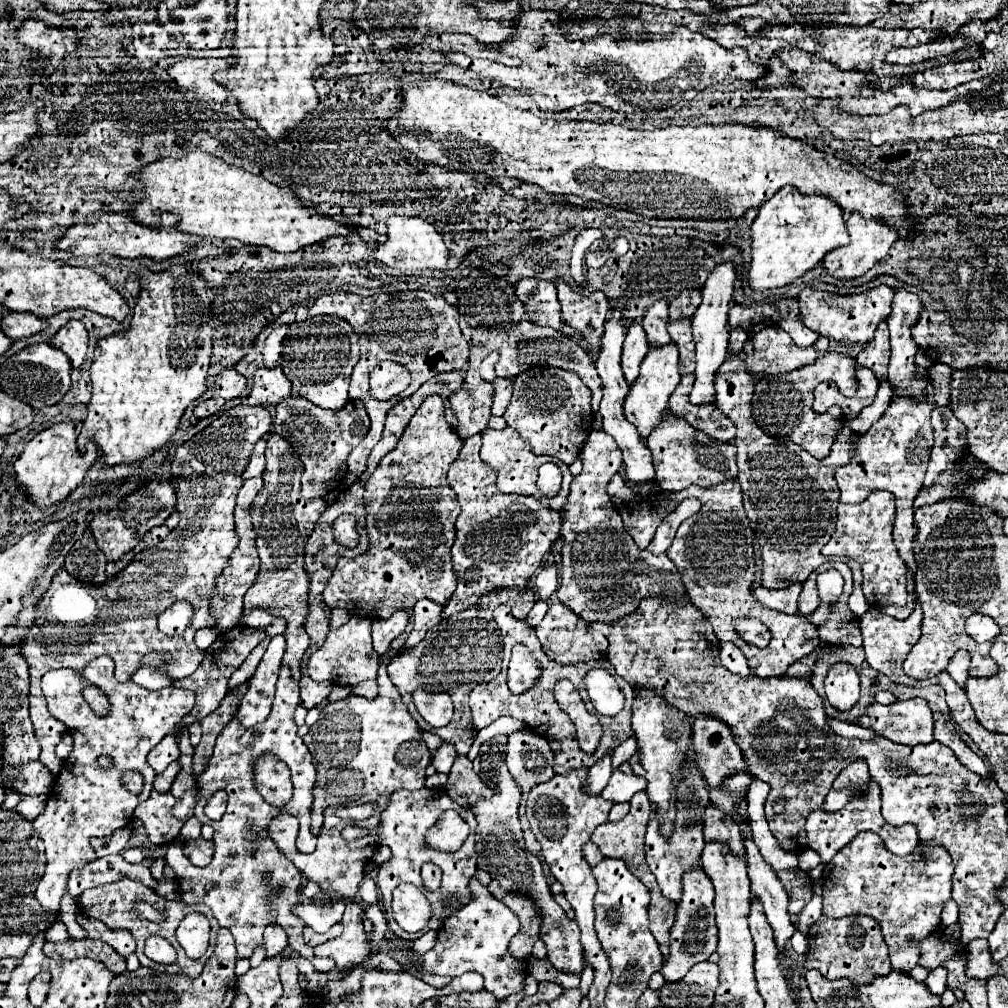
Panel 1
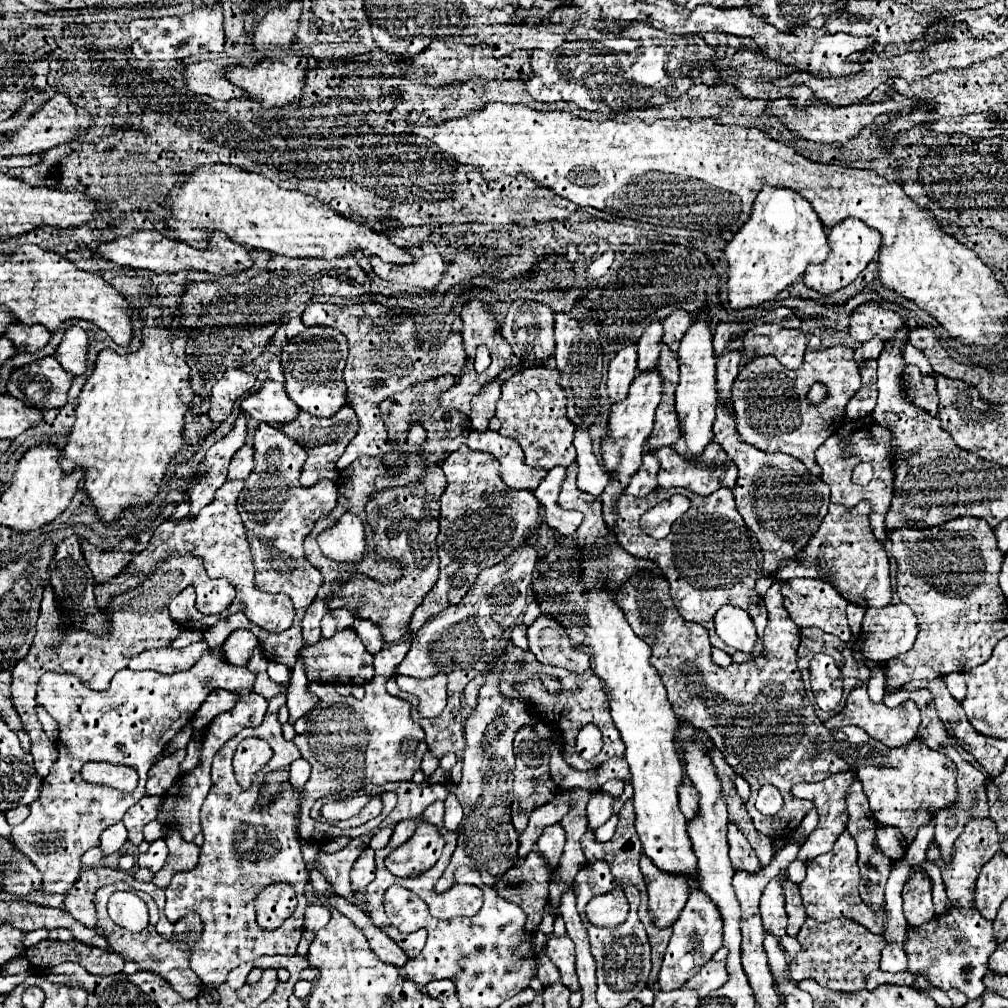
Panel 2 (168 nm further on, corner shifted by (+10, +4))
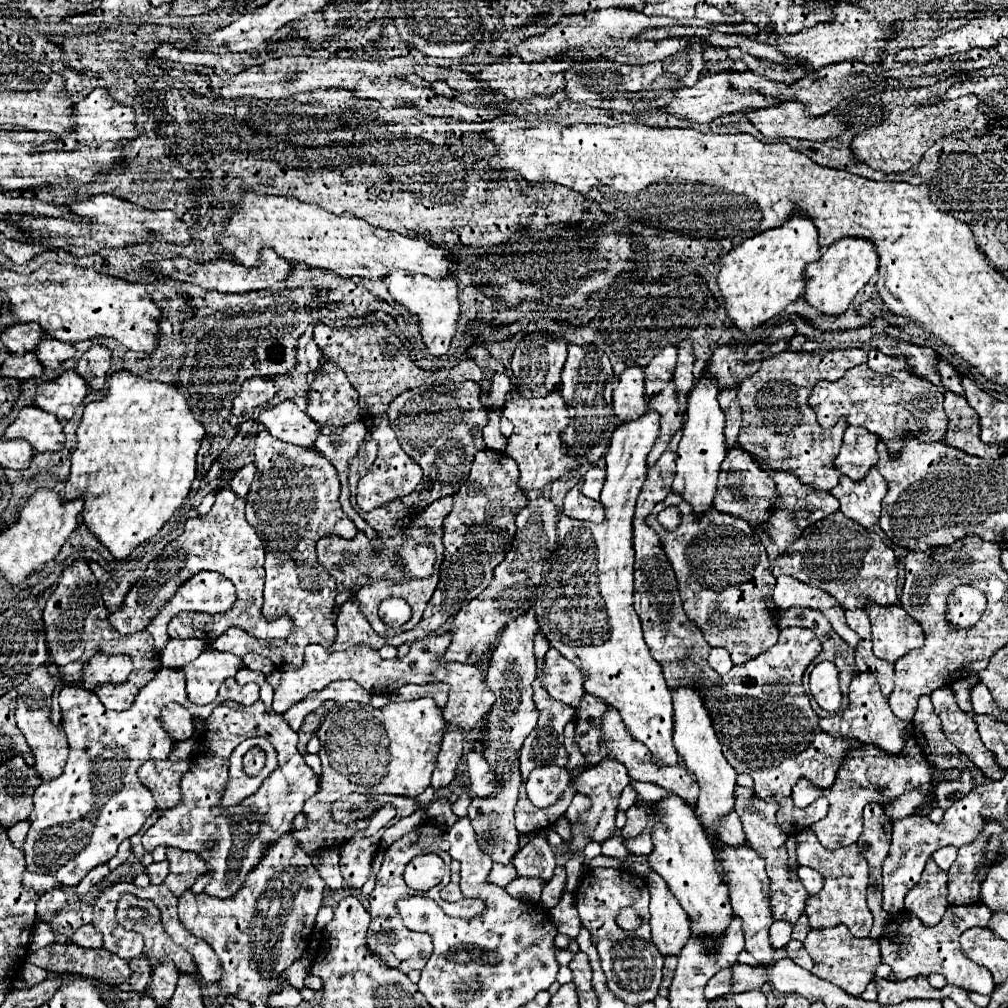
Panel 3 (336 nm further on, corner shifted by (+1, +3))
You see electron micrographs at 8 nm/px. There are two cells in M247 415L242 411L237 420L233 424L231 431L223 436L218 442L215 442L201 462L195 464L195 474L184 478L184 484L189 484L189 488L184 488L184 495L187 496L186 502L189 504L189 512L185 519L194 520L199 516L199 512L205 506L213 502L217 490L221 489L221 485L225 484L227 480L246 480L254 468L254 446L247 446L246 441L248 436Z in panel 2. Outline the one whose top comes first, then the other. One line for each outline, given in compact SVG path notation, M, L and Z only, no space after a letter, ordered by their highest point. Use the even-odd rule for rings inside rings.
M242 411L238 416L237 420L233 424L233 428L231 431L223 436L218 442L215 442L207 453L205 454L205 458L201 460L201 462L197 462L195 464L195 474L193 476L189 476L189 478L184 478L184 484L189 484L189 488L184 488L184 495L187 496L186 502L189 504L189 512L185 519L194 520L199 516L199 512L205 506L213 502L213 499L216 496L217 490L221 489L221 485L227 482L227 474L228 474L228 466L231 462L231 459L235 455L235 452L246 444L247 436L248 436L248 428L247 428L247 415L245 411Z
M241 446L231 459L228 466L227 479L246 480L254 468L254 446Z

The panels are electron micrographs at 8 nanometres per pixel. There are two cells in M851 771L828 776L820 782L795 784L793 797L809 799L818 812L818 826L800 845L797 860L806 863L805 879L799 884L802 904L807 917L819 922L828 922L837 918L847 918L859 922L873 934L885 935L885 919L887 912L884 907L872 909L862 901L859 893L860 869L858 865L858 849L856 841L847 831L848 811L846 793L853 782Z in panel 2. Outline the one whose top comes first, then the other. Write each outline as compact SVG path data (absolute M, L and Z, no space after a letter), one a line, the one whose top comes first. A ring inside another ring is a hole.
M851 771L837 773L835 775L828 776L820 782L807 782L795 784L792 789L793 797L801 799L809 799L813 802L814 807L818 812L818 826L813 830L812 834L809 834L804 840L803 844L800 845L799 852L797 854L797 860L800 862L807 863L813 858L817 858L820 854L826 854L833 849L835 841L841 833L847 828L848 823L848 811L846 806L846 793L853 782L854 775Z
M847 829L835 841L833 849L826 854L806 863L805 879L799 884L802 904L807 917L815 918L819 922L828 922L837 918L847 918L859 922L873 934L885 935L885 919L887 912L884 907L872 909L862 901L859 893L860 869L858 865L858 849L856 841Z

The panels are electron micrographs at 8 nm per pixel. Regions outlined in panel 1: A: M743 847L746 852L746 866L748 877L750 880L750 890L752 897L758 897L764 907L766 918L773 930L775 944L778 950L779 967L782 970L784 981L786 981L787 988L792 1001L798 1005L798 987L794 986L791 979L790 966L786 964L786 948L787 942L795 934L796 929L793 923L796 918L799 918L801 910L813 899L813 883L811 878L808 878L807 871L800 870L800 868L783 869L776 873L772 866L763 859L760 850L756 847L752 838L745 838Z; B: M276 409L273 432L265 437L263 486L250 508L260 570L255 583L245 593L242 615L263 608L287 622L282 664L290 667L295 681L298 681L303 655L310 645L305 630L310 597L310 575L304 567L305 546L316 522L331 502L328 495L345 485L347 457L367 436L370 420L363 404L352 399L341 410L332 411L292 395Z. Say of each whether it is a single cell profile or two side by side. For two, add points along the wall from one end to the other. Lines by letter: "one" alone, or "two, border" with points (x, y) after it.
A: two, border (777, 873), (776, 875), (787, 895), (787, 911), (792, 923)
B: two, border (273, 432), (278, 433), (290, 444), (302, 462), (300, 494), (308, 498), (327, 497)

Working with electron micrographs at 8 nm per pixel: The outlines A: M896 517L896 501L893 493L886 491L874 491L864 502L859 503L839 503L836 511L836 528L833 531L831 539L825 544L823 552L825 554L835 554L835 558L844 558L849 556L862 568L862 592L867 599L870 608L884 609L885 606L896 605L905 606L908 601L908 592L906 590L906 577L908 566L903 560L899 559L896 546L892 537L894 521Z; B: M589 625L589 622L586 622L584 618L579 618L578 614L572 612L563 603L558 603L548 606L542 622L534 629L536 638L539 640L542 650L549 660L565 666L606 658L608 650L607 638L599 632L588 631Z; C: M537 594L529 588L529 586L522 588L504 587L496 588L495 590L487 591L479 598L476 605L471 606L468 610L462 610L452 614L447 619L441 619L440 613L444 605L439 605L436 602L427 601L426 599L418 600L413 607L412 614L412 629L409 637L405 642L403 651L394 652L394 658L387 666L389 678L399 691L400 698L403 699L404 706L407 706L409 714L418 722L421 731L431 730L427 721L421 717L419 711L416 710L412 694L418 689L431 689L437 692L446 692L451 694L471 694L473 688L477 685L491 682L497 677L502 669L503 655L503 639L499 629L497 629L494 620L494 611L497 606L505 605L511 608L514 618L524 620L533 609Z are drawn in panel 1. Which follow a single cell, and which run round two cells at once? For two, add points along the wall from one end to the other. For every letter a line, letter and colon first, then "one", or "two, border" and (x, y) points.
A: one
B: one
C: two, border (442, 619), (417, 645), (402, 653), (394, 654)

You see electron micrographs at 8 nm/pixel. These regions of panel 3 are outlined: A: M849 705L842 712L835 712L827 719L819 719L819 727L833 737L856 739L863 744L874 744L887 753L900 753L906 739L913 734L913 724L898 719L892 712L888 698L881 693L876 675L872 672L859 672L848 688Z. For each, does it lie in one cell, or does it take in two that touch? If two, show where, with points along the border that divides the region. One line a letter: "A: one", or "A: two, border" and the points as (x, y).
A: one

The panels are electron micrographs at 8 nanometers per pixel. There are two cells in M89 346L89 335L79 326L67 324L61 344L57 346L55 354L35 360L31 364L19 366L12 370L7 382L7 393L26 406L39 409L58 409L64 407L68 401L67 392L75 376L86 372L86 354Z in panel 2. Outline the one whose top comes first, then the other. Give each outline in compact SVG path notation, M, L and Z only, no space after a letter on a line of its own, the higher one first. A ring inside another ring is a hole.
M67 324L61 344L52 356L74 377L86 372L89 335L79 326Z
M45 356L12 370L6 394L39 411L58 409L66 405L73 379L54 356Z

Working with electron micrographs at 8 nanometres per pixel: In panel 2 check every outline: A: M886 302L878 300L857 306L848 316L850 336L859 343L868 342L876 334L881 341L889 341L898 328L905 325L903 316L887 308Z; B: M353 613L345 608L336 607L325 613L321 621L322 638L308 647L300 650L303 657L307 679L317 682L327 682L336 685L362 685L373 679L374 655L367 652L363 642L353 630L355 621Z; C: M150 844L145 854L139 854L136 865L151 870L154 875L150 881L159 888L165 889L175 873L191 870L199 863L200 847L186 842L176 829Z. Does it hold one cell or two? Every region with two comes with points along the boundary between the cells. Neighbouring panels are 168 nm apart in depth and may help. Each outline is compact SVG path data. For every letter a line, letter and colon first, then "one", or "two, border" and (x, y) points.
A: one
B: two, border (352, 627), (339, 629), (329, 637), (322, 637)
C: two, border (166, 837), (167, 855), (164, 864), (154, 873)

